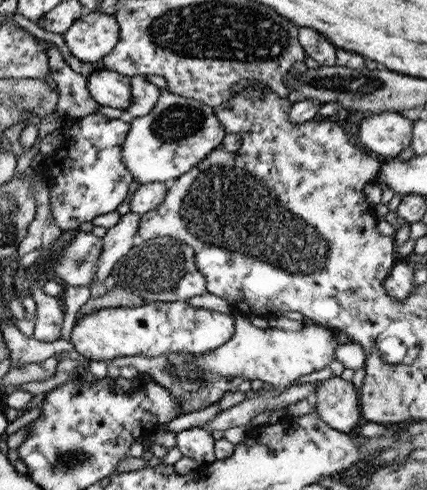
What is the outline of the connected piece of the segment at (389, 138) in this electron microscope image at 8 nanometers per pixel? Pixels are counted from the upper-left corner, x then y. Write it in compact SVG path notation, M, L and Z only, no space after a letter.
M382 112L360 121L357 132L369 154L396 157L410 145L411 121L396 112Z

